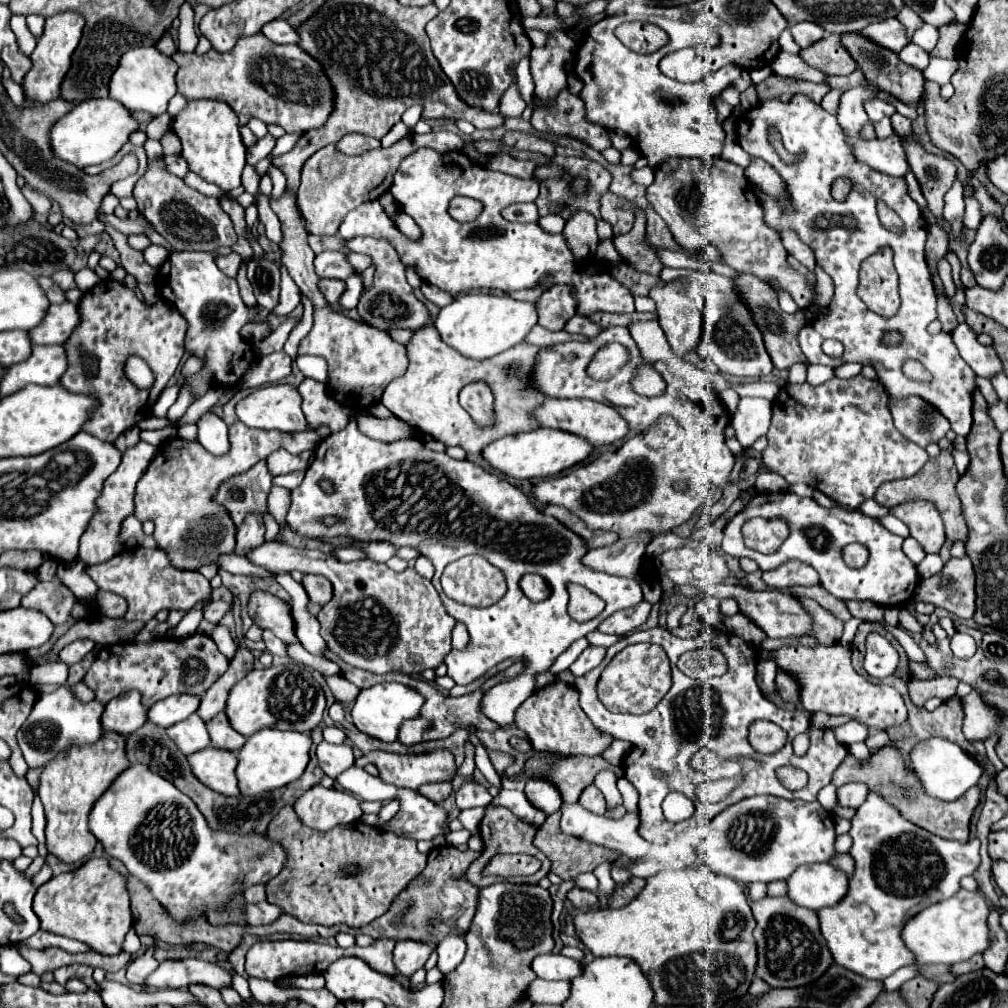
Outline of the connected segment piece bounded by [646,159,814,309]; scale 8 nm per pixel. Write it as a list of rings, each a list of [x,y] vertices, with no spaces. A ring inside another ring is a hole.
[[[670,159],[656,167],[656,181],[646,189],[646,197],[656,213],[666,221],[674,239],[686,249],[704,249],[706,243],[714,245],[722,253],[722,263],[736,269],[738,273],[750,273],[762,277],[774,291],[786,291],[800,309],[806,309],[814,297],[812,287],[806,285],[804,277],[790,269],[786,249],[774,229],[762,221],[762,207],[752,191],[752,185],[744,177],[744,169],[724,159]]]

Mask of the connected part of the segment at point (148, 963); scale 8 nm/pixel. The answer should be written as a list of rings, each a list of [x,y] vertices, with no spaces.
[[[144,953],[140,955],[140,959],[132,959],[130,965],[126,967],[126,979],[130,983],[136,983],[136,985],[142,985],[146,981],[146,977],[150,973],[154,973],[154,969],[158,967],[158,961],[152,957],[152,953]]]

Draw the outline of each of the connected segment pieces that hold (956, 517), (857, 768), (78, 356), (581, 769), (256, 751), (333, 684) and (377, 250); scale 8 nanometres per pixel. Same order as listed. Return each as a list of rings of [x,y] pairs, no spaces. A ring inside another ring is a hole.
[[[942,449],[940,455],[936,459],[932,459],[930,465],[924,465],[914,477],[908,479],[896,479],[896,481],[888,481],[884,483],[876,495],[874,501],[884,505],[884,507],[896,507],[914,499],[922,499],[922,501],[930,501],[932,505],[936,505],[936,509],[940,511],[940,517],[944,521],[946,527],[946,539],[956,543],[962,541],[966,543],[966,519],[962,517],[962,503],[958,501],[958,493],[956,493],[956,483],[958,483],[958,471],[954,467],[954,459],[952,453]]]
[[[886,745],[882,747],[880,751],[876,751],[868,763],[860,765],[854,757],[846,757],[846,761],[842,761],[842,765],[838,765],[838,769],[834,771],[834,777],[832,777],[832,783],[836,787],[840,785],[846,785],[850,781],[860,781],[860,783],[866,783],[868,787],[872,789],[880,789],[880,793],[884,795],[886,801],[890,801],[908,821],[916,823],[918,827],[938,835],[938,837],[944,837],[944,839],[954,839],[954,841],[960,841],[960,843],[966,843],[968,841],[968,823],[970,823],[970,817],[972,817],[972,811],[974,807],[978,805],[980,801],[980,789],[974,787],[974,789],[968,789],[958,801],[940,801],[940,799],[932,799],[928,797],[916,777],[912,775],[912,771],[908,769],[908,765],[904,763],[900,751],[892,745]]]
[[[112,279],[100,281],[86,291],[78,303],[78,313],[78,329],[74,329],[74,335],[62,345],[68,355],[68,369],[60,377],[60,385],[72,393],[88,395],[98,401],[82,431],[114,443],[126,429],[150,417],[152,405],[180,363],[188,325],[178,309],[162,297],[154,305],[148,305],[132,289]],[[132,355],[144,359],[152,369],[154,385],[150,389],[140,389],[126,377],[124,367]]]
[[[534,753],[524,771],[514,775],[516,781],[526,781],[526,777],[546,777],[546,781],[554,781],[558,791],[562,793],[562,801],[578,801],[580,793],[592,785],[594,775],[600,769],[612,769],[616,777],[622,777],[622,767],[612,767],[602,757],[542,757],[542,753]]]
[[[260,729],[258,733],[250,735],[244,747],[238,751],[236,779],[238,779],[240,793],[266,793],[296,781],[308,765],[310,743],[312,743],[310,735],[298,731]]]
[[[328,675],[326,683],[330,685],[330,689],[332,689],[332,693],[334,693],[334,697],[338,701],[346,701],[348,703],[348,701],[356,699],[358,693],[360,693],[360,689],[354,683],[350,683],[346,677],[342,677],[342,675]]]
[[[354,237],[354,239],[346,241],[346,247],[350,251],[368,255],[372,259],[372,265],[376,267],[374,285],[372,285],[370,291],[362,293],[356,307],[358,313],[360,313],[360,317],[368,325],[372,325],[372,327],[376,327],[380,331],[394,329],[394,327],[402,327],[402,329],[414,331],[414,329],[420,329],[420,327],[424,327],[428,323],[428,309],[424,307],[422,301],[418,301],[414,297],[412,287],[408,285],[406,275],[404,275],[404,265],[400,263],[396,251],[390,247],[388,241],[378,241],[378,239],[372,239],[372,237]],[[376,297],[378,297],[378,309],[372,309]]]

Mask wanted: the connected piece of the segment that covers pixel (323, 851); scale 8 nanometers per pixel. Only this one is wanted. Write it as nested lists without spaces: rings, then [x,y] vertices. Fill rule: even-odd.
[[[286,805],[280,809],[280,813],[270,821],[266,833],[272,839],[280,841],[290,855],[286,869],[278,877],[274,877],[270,885],[266,885],[268,901],[280,905],[284,913],[294,915],[304,923],[318,923],[324,927],[342,923],[348,927],[362,927],[368,921],[386,913],[392,899],[408,885],[408,881],[412,881],[426,867],[426,855],[422,855],[416,849],[414,839],[404,839],[404,837],[398,837],[396,833],[386,833],[376,827],[368,827],[362,821],[338,825],[330,831],[312,831],[312,829],[306,829],[302,821],[298,821],[298,815],[294,813],[292,805]],[[342,865],[358,865],[360,871],[356,875],[344,875]]]

